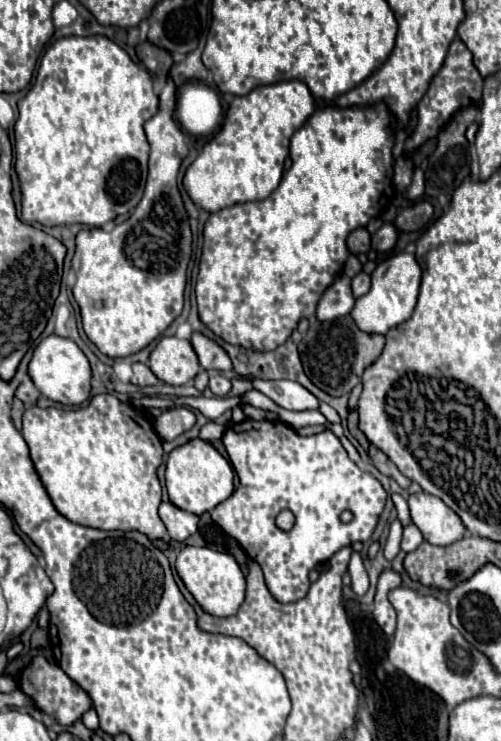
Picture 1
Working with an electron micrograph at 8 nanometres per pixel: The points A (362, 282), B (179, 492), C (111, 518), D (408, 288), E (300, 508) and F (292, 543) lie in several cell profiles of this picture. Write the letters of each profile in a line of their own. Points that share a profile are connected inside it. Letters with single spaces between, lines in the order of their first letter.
A
B
C
D
E F

